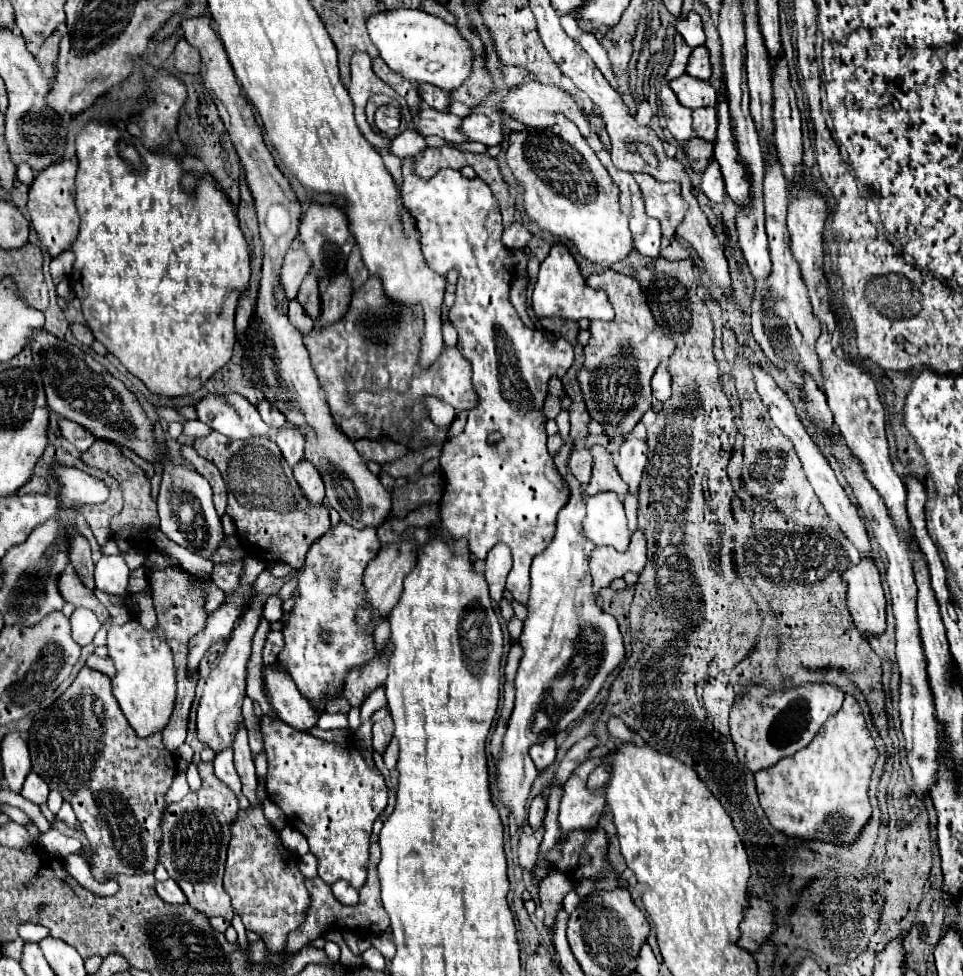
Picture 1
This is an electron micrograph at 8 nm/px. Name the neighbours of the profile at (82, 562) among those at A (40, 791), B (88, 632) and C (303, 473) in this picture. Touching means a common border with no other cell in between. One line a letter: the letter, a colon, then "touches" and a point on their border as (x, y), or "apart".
A: apart
B: apart
C: apart

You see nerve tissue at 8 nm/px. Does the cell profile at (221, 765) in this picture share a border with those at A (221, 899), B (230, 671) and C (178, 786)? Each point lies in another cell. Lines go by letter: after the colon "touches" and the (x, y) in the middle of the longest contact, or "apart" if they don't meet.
A: touches (222, 781)
B: touches (224, 749)
C: apart

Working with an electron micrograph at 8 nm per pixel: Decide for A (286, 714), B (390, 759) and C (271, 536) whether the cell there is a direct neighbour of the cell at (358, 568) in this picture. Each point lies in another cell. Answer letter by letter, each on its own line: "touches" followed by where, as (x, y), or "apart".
A: touches (302, 694)
B: apart
C: touches (312, 544)

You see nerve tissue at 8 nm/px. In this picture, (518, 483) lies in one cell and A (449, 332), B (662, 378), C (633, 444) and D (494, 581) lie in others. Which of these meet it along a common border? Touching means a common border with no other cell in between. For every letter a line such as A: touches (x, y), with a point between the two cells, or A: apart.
A: touches (454, 327)
B: apart
C: apart
D: touches (511, 558)

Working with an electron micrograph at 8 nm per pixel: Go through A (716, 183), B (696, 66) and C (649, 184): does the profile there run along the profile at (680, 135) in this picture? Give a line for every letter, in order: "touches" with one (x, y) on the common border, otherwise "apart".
A: apart
B: apart
C: apart

